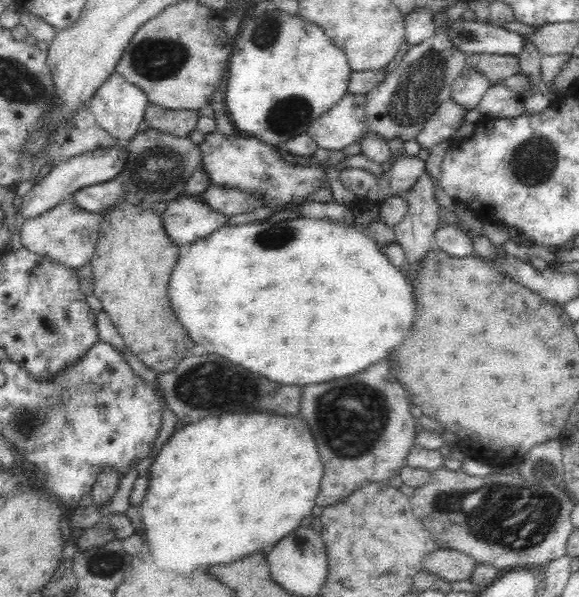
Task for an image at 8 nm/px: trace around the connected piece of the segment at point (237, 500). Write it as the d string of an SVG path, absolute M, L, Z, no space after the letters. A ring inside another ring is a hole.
M228 412L208 416L196 423L188 423L184 428L176 430L172 437L164 444L159 451L156 460L149 470L150 482L148 482L148 492L142 500L142 517L144 517L144 529L152 556L158 566L164 570L176 570L176 572L190 572L208 564L228 564L249 554L260 552L266 553L276 545L284 536L301 527L303 518L310 515L315 506L315 500L320 490L323 478L323 463L320 459L316 440L312 435L308 422L302 415L278 416L270 412Z

